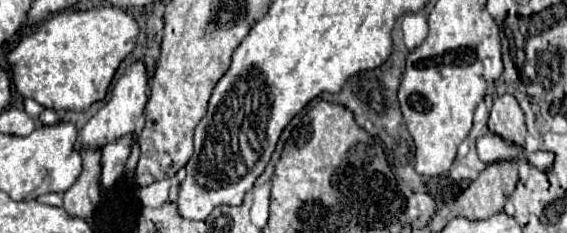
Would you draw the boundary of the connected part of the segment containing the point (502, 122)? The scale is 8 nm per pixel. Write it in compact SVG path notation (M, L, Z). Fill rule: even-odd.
M505 93L495 99L491 117L489 117L489 129L493 133L501 133L501 137L505 137L507 141L513 141L519 145L525 143L525 137L527 137L525 119L523 119L523 111L513 95Z

